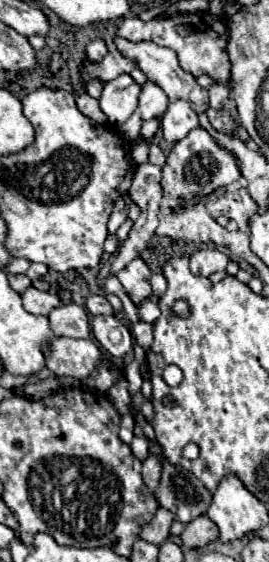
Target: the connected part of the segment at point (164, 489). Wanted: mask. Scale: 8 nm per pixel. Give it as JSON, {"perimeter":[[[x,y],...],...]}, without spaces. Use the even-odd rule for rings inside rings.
{"perimeter":[[[164,463],[156,499],[160,507],[170,509],[180,523],[190,523],[196,517],[206,515],[212,493],[186,469]]]}

